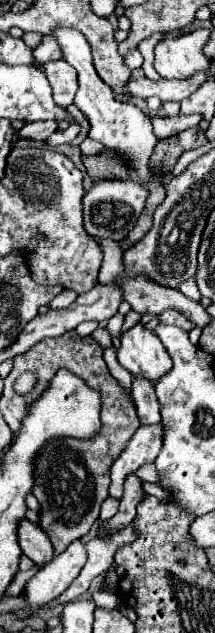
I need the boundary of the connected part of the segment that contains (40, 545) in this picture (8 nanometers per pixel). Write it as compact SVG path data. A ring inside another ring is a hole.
M23 519L19 527L19 545L21 545L21 551L37 567L43 567L53 559L53 545L49 543L49 537L27 519Z

